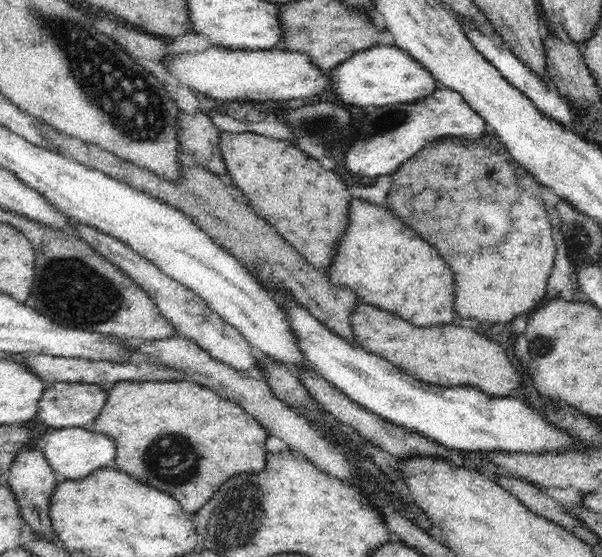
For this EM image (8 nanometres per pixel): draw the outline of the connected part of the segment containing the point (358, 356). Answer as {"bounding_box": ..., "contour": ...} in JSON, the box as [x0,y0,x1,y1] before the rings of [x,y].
{"bounding_box":[268,288,572,455],"contour":[[[287,288],[268,289],[280,310],[288,315],[296,346],[300,347],[306,362],[336,389],[349,396],[366,410],[386,418],[400,427],[416,430],[416,433],[438,442],[448,449],[468,452],[518,452],[522,455],[557,455],[572,452],[572,438],[566,432],[558,432],[548,424],[538,411],[524,401],[511,396],[488,396],[472,385],[440,388],[416,380],[384,357],[366,352],[358,343],[350,344],[342,336],[326,328],[316,320],[307,308],[295,302]]]}

